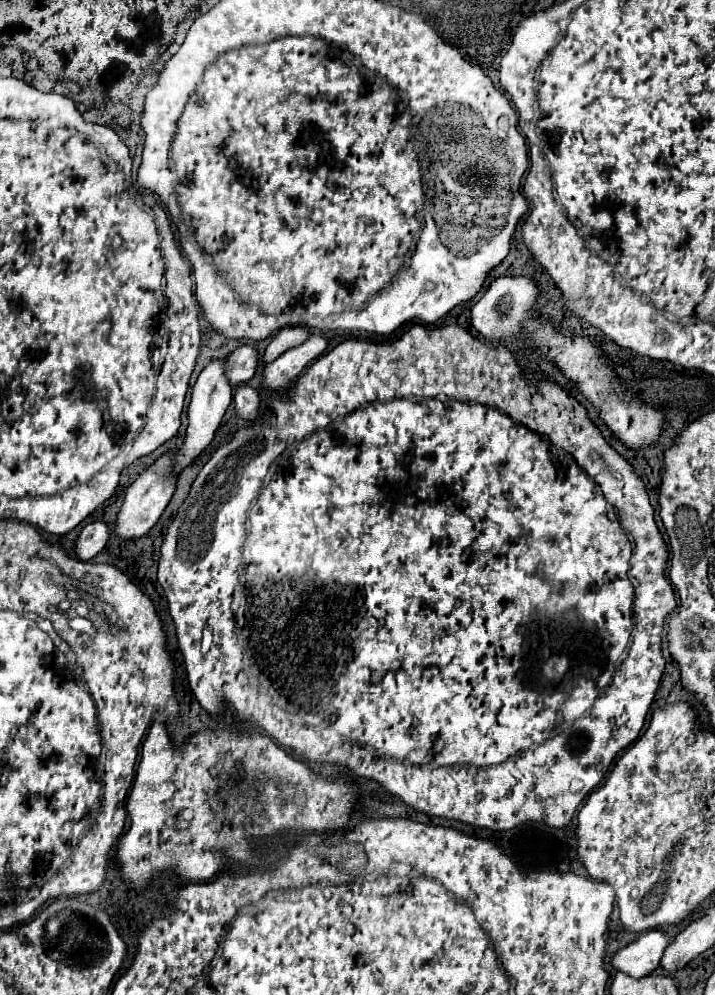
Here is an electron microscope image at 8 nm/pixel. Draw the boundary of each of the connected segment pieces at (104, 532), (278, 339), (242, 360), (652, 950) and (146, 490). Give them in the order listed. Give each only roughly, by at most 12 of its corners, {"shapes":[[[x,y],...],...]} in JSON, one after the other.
{"shapes":[[[105,522],[87,524],[75,540],[79,560],[91,560],[109,540]],[[301,326],[279,330],[263,354],[263,362],[277,360],[309,336]],[[239,346],[225,358],[225,374],[235,388],[253,378],[257,352]],[[643,932],[615,952],[611,966],[643,978],[659,966],[671,936]],[[163,454],[127,490],[115,520],[121,542],[145,536],[177,478]]]}

